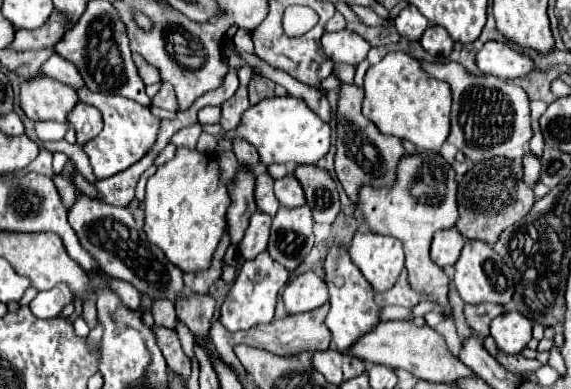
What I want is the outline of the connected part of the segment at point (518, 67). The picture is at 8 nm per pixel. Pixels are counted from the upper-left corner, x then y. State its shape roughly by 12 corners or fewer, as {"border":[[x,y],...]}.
{"border":[[487,41],[477,67],[501,79],[531,73],[535,61],[507,43]]}

